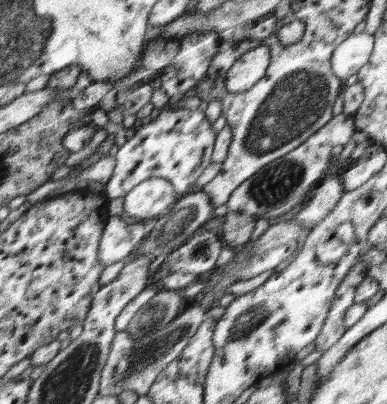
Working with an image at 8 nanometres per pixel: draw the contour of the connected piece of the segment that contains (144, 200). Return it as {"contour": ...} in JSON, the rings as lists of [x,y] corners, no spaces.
{"contour":[[[153,178],[138,185],[125,197],[124,209],[131,217],[154,222],[159,214],[167,214],[179,201],[176,187],[167,178]]]}

